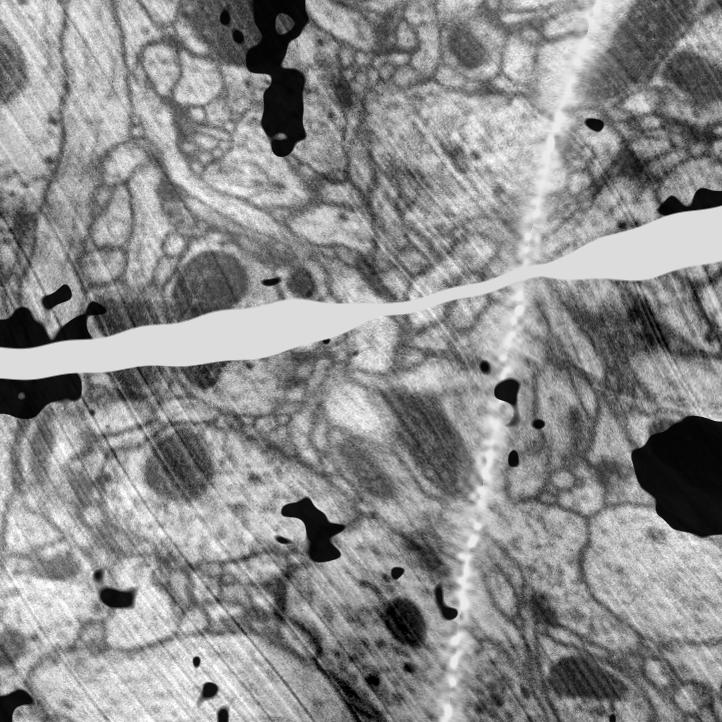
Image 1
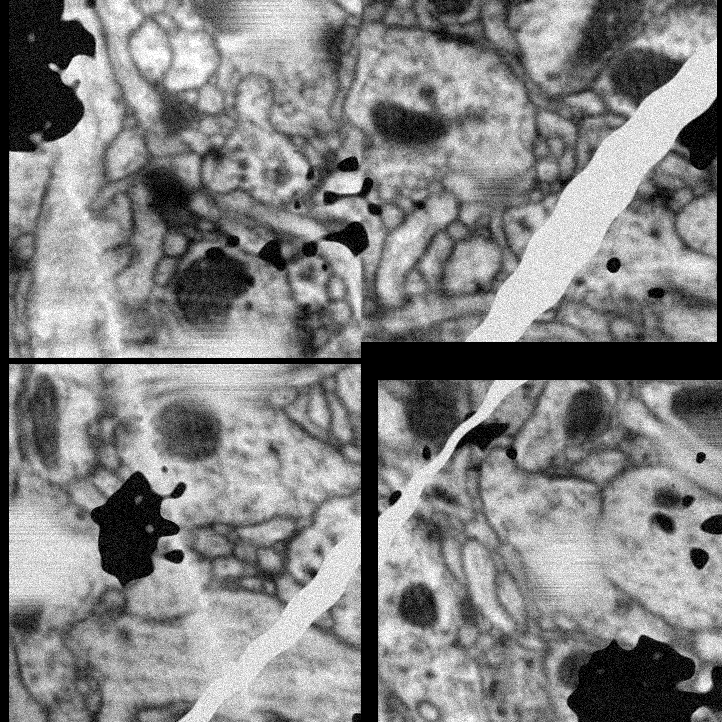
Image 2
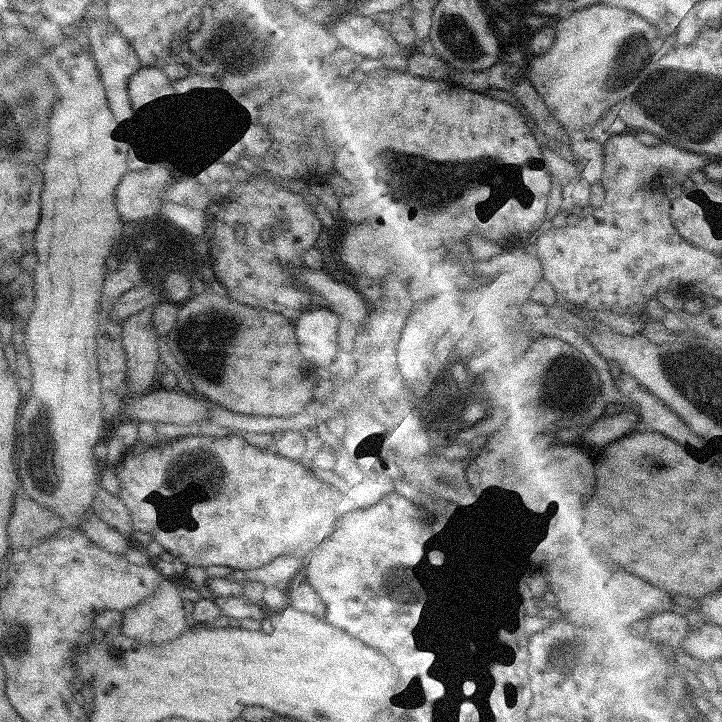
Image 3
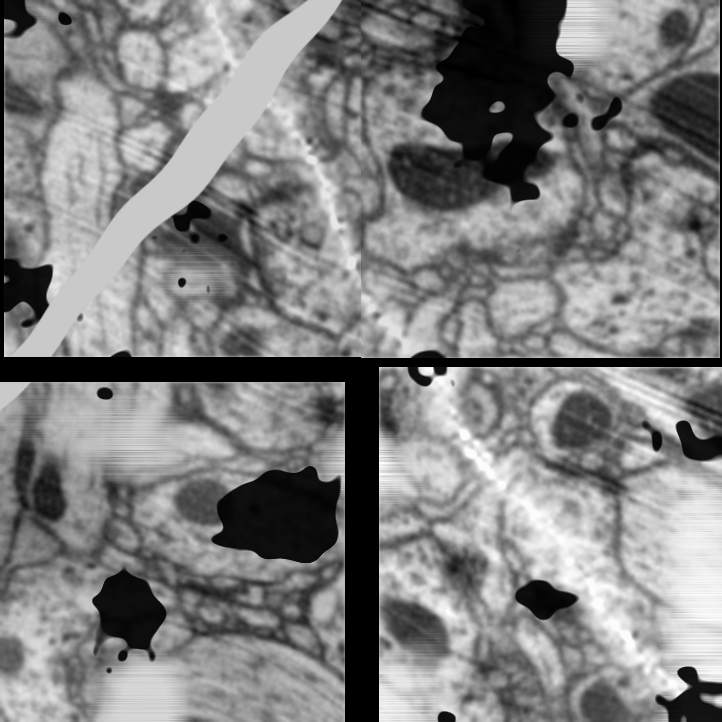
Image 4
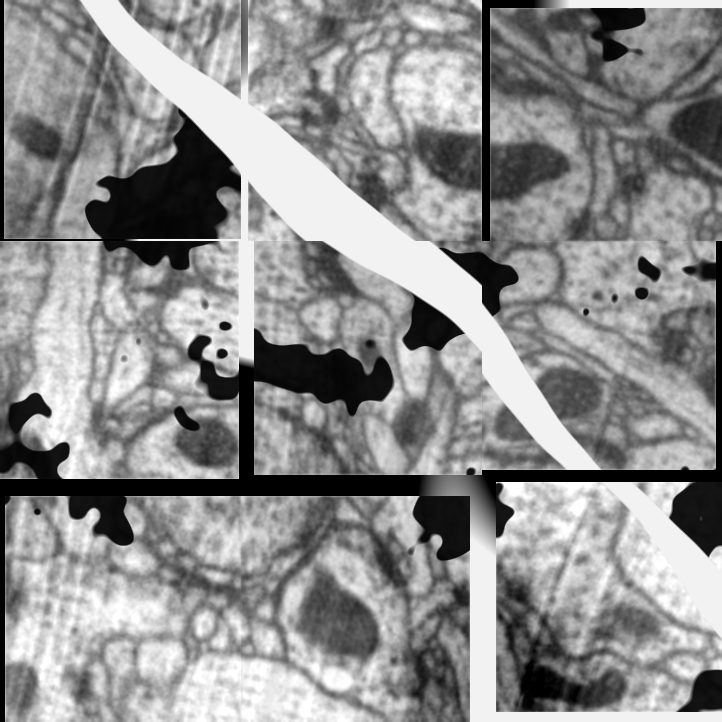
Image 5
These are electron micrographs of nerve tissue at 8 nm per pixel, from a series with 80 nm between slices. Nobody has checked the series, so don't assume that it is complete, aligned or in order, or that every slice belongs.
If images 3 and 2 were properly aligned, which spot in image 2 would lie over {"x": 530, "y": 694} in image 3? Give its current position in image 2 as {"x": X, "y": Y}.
{"x": 541, "y": 717}

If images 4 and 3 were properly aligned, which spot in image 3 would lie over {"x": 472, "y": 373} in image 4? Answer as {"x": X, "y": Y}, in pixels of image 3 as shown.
{"x": 464, "y": 358}

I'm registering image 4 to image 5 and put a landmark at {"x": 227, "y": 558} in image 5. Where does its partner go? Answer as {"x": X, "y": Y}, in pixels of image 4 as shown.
{"x": 223, "y": 569}

